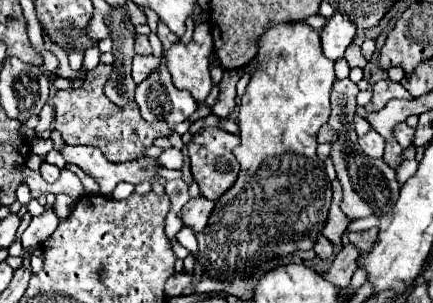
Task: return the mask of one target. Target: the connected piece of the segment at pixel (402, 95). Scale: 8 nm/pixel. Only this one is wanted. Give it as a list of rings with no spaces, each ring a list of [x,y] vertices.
[[[384,79],[384,81],[378,81],[374,87],[372,87],[372,101],[364,107],[366,111],[380,111],[390,99],[410,99],[410,93],[400,85],[400,83],[394,83],[390,79]]]

